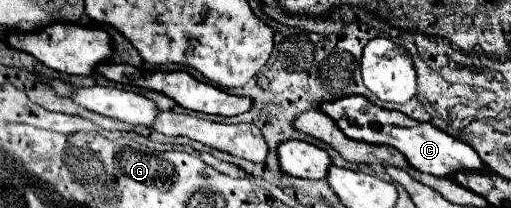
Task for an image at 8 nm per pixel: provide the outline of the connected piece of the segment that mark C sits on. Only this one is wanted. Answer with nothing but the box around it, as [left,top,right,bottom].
[320,95,488,177]

